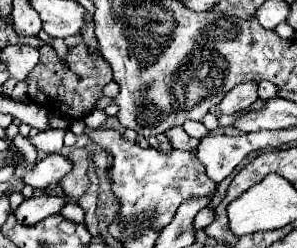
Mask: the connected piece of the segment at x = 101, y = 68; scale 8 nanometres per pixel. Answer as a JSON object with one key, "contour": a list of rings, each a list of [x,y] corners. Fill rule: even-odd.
{"contour":[[[27,37],[27,39],[23,39],[23,43],[35,47],[41,53],[39,63],[29,73],[29,99],[47,109],[51,109],[55,105],[55,111],[59,109],[59,115],[63,115],[67,119],[83,119],[85,115],[89,115],[95,109],[97,101],[103,97],[103,87],[109,81],[113,81],[113,71],[111,71],[109,63],[103,59],[103,55],[99,51],[91,53],[87,45],[83,47],[85,55],[79,53],[79,47],[77,49],[71,47],[67,51],[65,65],[63,65],[63,61],[55,53],[55,49],[49,47],[45,41],[41,41],[39,37]]]}

